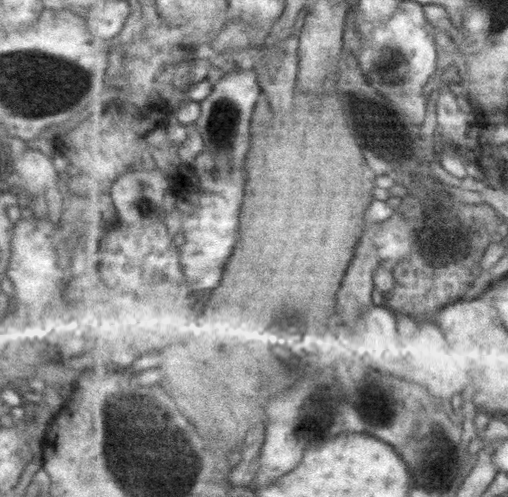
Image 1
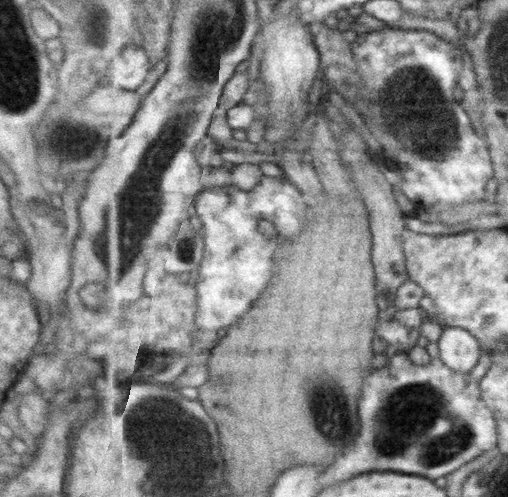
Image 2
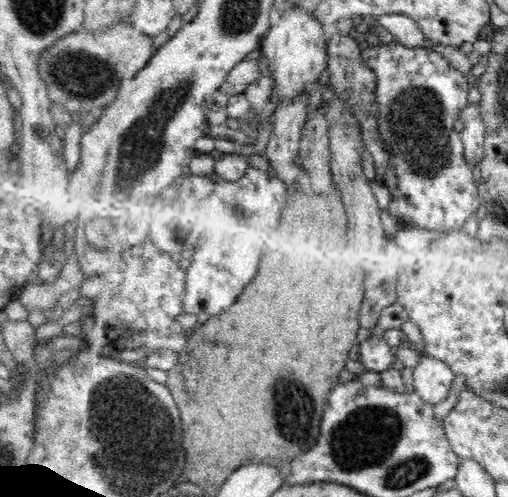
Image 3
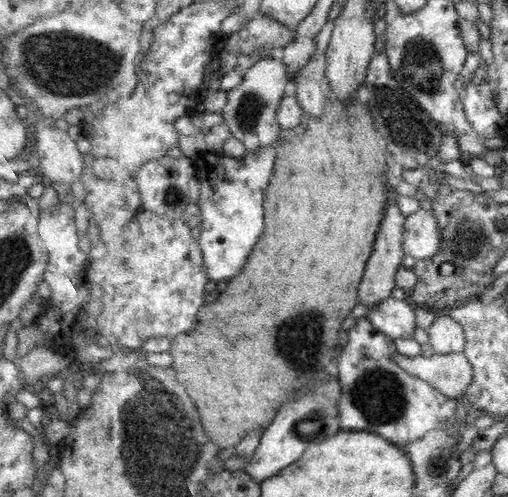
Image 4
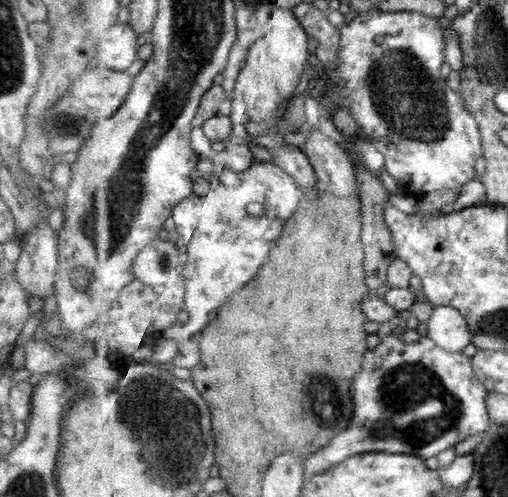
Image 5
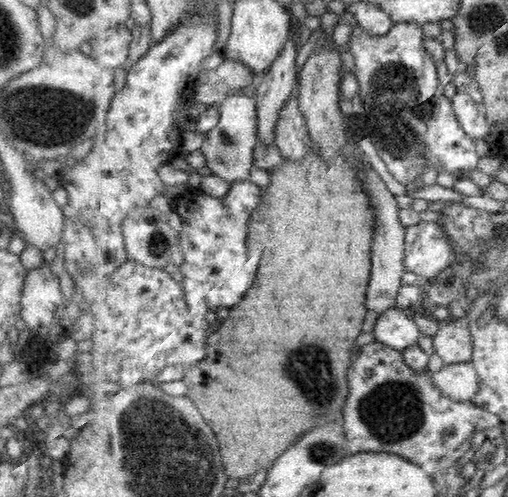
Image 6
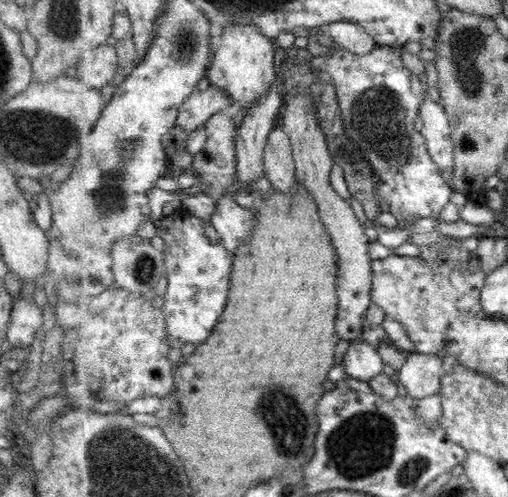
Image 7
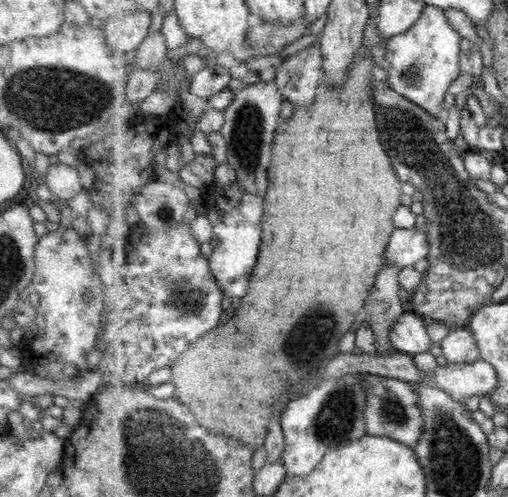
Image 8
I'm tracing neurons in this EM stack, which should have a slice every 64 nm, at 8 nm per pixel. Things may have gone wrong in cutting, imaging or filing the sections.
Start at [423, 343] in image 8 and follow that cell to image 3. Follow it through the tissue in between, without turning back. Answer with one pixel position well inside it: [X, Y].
[378, 357]

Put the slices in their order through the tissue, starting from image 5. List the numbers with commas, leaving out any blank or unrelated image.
5, 2, 3, 7, 6, 4, 1, 8

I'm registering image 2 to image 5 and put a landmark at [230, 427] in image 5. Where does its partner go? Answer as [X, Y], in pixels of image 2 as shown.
[238, 445]

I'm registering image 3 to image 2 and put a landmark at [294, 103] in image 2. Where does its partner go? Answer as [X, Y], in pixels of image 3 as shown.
[295, 102]

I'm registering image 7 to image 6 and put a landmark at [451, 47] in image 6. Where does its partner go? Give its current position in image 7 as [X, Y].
[436, 70]

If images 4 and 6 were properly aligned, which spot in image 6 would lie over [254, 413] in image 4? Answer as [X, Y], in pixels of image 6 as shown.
[268, 438]

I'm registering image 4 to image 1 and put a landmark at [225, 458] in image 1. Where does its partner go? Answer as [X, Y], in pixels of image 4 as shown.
[227, 446]

